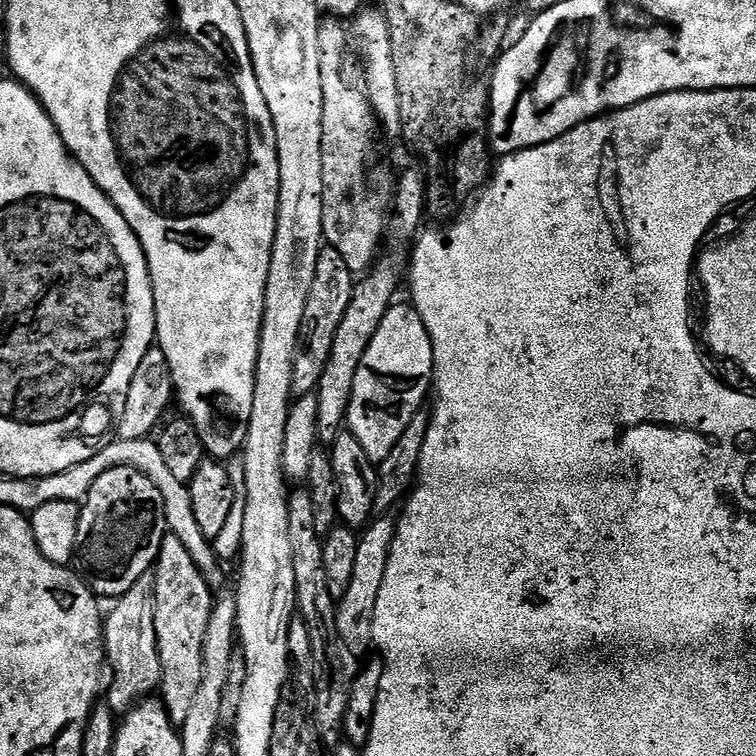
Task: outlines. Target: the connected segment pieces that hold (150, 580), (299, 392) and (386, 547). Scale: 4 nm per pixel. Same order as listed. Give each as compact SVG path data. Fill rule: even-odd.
M155 575L138 578L130 591L113 603L116 605L113 606L112 613L107 613L104 622L104 654L110 669L106 703L117 714L131 712L141 700L149 699L160 687L162 662L158 650L158 634L154 626L155 585Z
M324 246L318 254L318 271L314 274L314 286L310 286L310 302L306 302L306 310L302 313L302 330L298 334L298 350L294 354L293 397L311 396L316 391L322 373L326 370L326 362L330 359L330 350L334 347L334 334L338 334L338 325L346 315L346 306L350 306L354 273L346 262L342 262L342 254L338 250Z
M388 514L373 519L359 533L358 555L354 558L354 575L350 577L350 586L346 586L346 594L336 606L338 634L357 658L367 657L368 648L370 652L373 647L374 606L378 606L378 593L381 592L382 582L386 579L386 562L390 558L390 546L394 542L395 533L396 520Z

